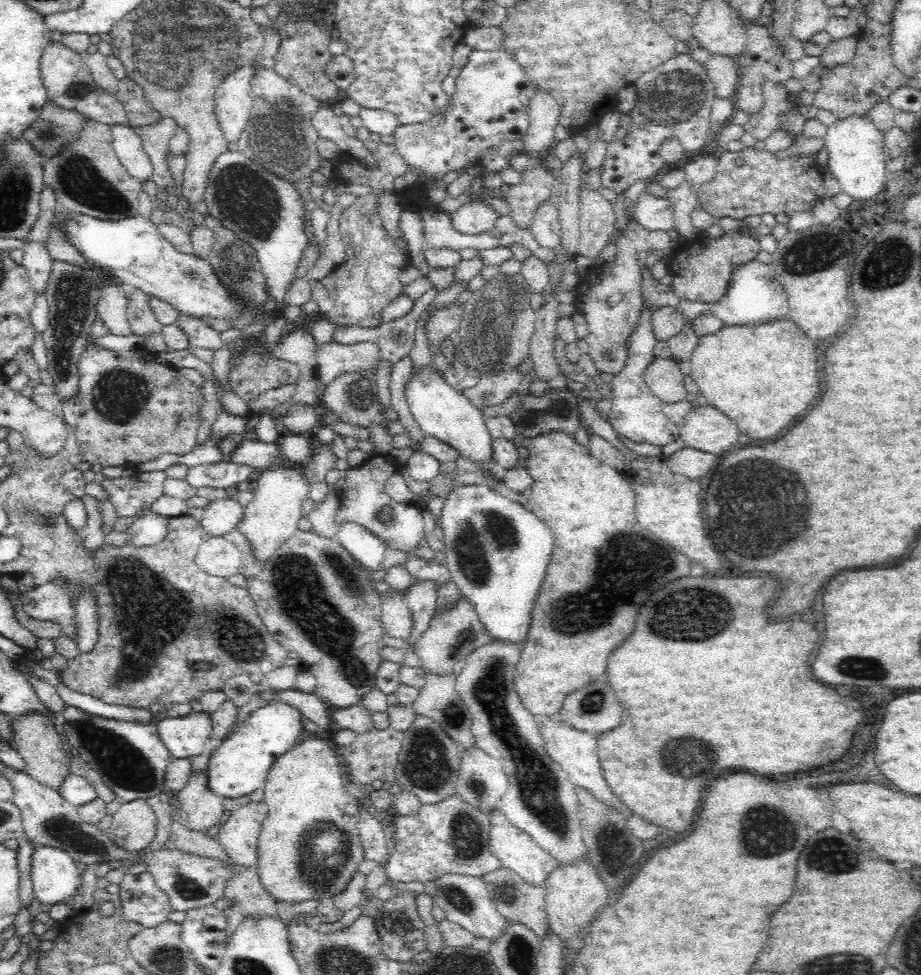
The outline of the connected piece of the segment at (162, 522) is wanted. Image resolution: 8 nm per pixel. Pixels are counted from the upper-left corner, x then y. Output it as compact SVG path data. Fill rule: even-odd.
M148 512L138 516L125 529L125 542L134 549L144 549L158 544L167 533L167 517Z

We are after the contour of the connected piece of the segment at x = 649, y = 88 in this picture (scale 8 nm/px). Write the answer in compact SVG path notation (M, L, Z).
M688 53L677 54L664 65L640 76L634 82L636 98L628 112L627 134L606 146L605 161L599 170L603 188L622 194L638 183L646 187L654 183L664 166L664 161L658 157L664 140L675 138L684 149L693 150L695 154L706 148L712 137L709 112L715 100L709 82L703 66L694 62Z

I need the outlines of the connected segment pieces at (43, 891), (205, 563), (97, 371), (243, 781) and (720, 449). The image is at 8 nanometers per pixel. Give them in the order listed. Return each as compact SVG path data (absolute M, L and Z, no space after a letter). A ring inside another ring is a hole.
M38 843L32 856L33 889L38 902L54 908L64 904L80 885L76 861L66 850Z
M210 537L202 544L196 564L208 574L230 578L241 572L243 559L234 543L223 537Z
M90 345L88 350L82 354L78 362L80 369L80 392L78 399L72 400L70 403L62 403L61 417L65 421L69 430L72 430L74 438L79 446L79 462L86 464L98 464L98 466L126 466L128 462L148 462L149 460L158 460L162 454L179 454L187 455L195 448L195 430L198 420L198 410L202 406L202 394L200 387L194 381L186 376L182 376L176 368L162 365L154 361L153 355L145 355L140 350L135 352L126 351L105 351L94 345Z
M282 700L272 701L265 706L252 710L244 722L239 723L238 726L231 728L227 732L222 745L211 756L207 770L212 791L228 798L237 799L240 796L249 795L257 788L263 787L274 764L290 752L292 748L296 748L296 742L298 742L298 738L305 730L302 718L304 718L302 711L296 708L296 705Z
M711 406L692 409L680 425L680 441L688 448L718 456L736 447L738 425Z

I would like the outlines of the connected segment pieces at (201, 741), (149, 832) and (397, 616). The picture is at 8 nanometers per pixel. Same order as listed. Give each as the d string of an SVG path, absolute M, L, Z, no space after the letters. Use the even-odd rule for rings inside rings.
M195 713L188 718L164 718L154 725L168 755L173 760L189 759L204 751L210 734L206 713Z
M144 799L122 803L106 831L121 847L130 851L146 849L157 831L155 814Z
M393 592L382 598L381 628L392 638L405 639L411 629L411 614L404 598L398 598Z

